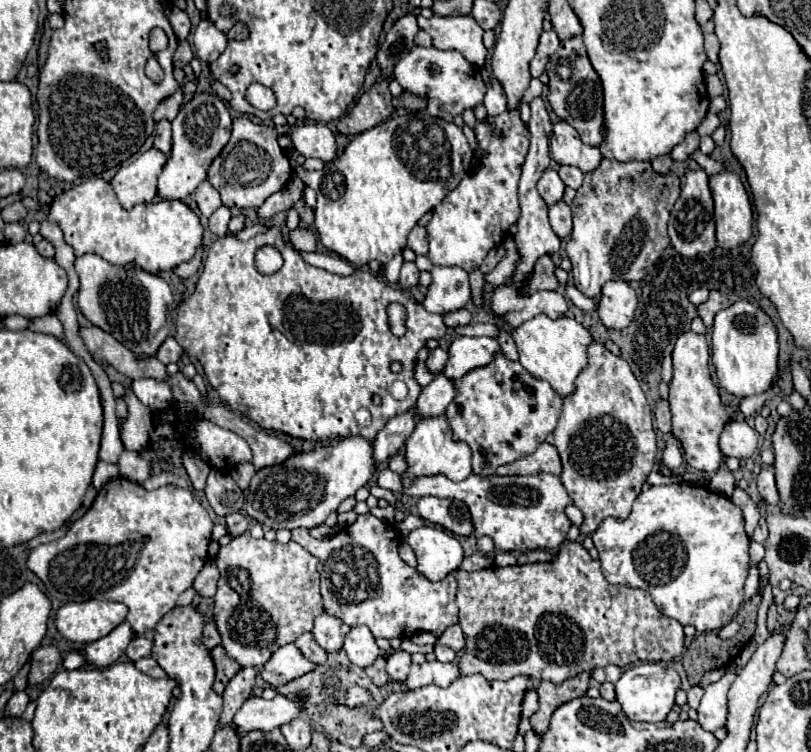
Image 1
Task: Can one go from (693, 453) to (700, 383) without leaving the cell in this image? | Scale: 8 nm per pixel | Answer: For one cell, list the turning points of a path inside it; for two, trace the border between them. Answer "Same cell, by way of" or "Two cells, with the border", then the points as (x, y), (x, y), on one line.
Same cell, by way of (691, 450), (702, 394)

